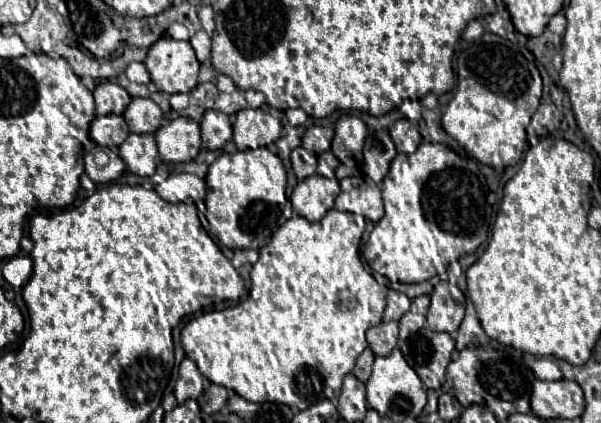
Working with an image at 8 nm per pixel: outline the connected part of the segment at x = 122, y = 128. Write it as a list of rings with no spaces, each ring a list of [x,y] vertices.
[[[110,114],[110,116],[96,116],[90,124],[90,136],[98,146],[106,148],[118,148],[126,136],[130,134],[126,122],[122,116]]]

